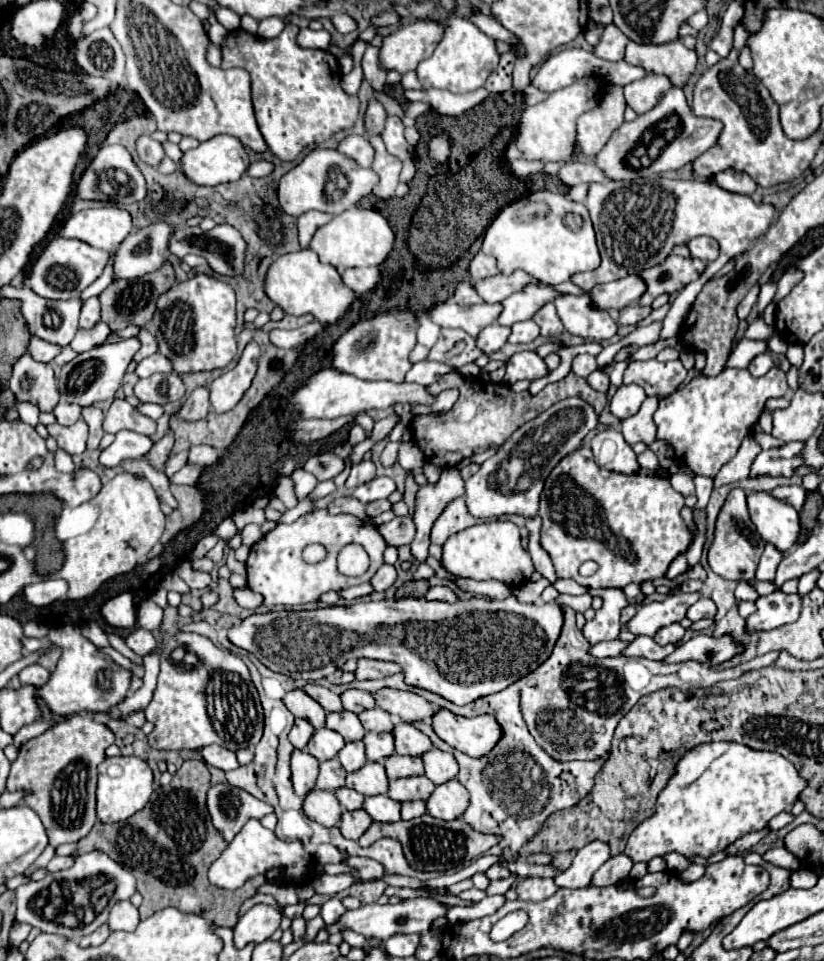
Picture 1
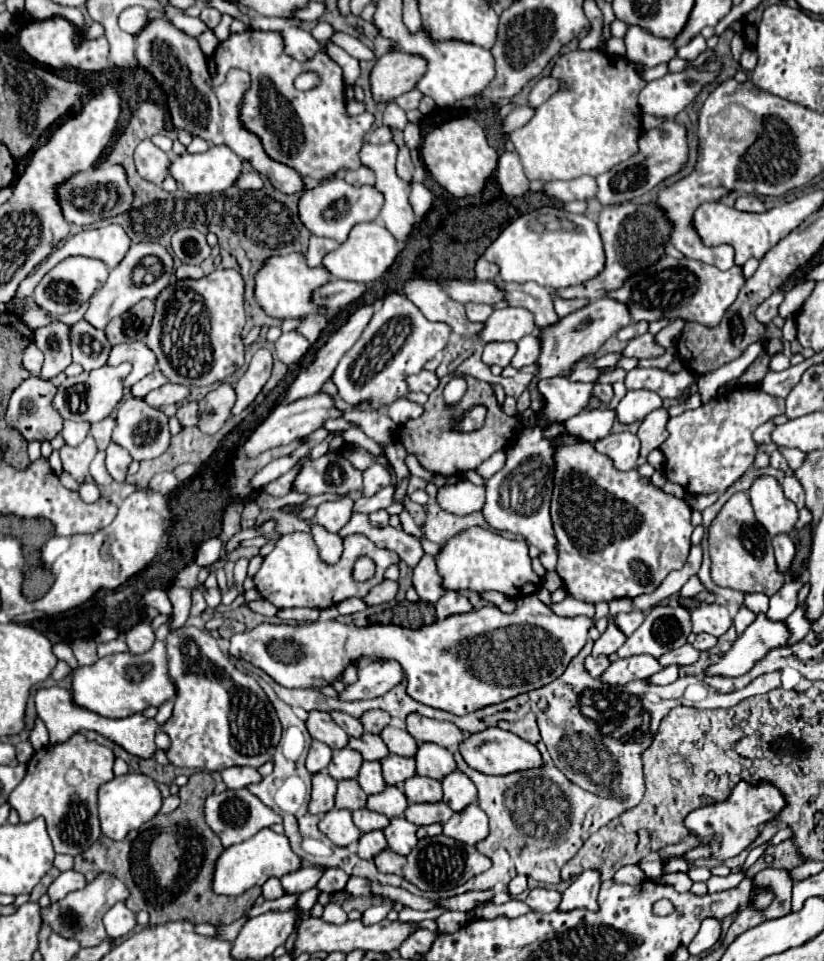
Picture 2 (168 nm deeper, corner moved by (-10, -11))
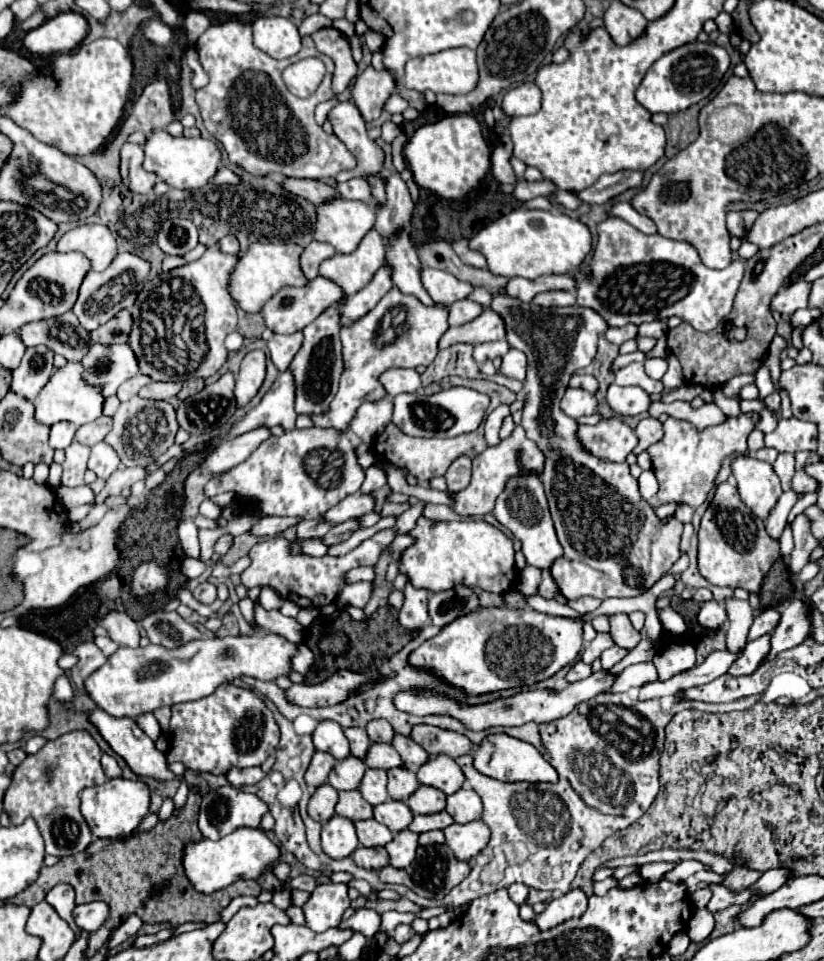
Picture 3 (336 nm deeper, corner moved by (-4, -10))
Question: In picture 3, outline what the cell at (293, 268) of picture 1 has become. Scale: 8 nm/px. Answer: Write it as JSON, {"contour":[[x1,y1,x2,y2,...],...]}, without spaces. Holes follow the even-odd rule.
{"contour":[[251,243,245,255,237,261,229,275,229,295,247,313,259,313,269,297,273,297,281,287,303,287,307,283,301,267,299,255,303,249,295,243]]}

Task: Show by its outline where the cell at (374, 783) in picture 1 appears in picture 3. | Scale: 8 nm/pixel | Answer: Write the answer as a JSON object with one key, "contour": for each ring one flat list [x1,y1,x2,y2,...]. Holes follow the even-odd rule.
{"contour":[[387,801,377,805,373,811,375,811,375,819,387,825,393,833,407,829,409,823,413,821,413,813,409,811,405,801]]}

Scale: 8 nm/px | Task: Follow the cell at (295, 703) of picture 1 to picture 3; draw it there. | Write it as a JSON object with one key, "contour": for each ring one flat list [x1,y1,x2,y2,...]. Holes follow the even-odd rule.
{"contour":[[321,721,313,733,313,743,319,751,331,753,335,759,345,759,351,755,349,741,343,733,343,727,333,721]]}

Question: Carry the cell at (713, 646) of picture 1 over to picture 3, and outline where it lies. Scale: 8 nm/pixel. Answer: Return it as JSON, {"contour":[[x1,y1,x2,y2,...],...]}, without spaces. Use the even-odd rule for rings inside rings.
{"contour":[[651,661,647,663,637,663,637,665,631,665,627,667,615,681,613,685,609,687,611,693,621,693,621,691,631,691,635,687,641,687,645,683,651,683,657,679,657,669]]}

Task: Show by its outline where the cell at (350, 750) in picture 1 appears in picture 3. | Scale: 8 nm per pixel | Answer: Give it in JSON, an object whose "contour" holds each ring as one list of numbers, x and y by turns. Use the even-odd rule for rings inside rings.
{"contour":[[367,769,365,771,365,777,361,781,361,795,363,799,369,803,369,805,377,805,377,803,385,803,389,801,389,793,387,793,387,773,385,771,373,771,373,769]]}

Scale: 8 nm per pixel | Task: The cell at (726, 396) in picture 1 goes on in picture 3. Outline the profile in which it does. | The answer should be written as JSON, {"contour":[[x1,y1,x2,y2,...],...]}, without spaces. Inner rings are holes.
{"contour":[[747,413,739,417,729,417,723,425,697,431,693,423,669,417,663,423,665,429,663,439,647,449,647,453,651,455,653,473,659,481,657,505,677,503,677,505,689,505,693,509,699,507,707,499,707,493,713,489,721,461,729,455,747,453,747,435,755,429,755,423,757,423,757,415]]}

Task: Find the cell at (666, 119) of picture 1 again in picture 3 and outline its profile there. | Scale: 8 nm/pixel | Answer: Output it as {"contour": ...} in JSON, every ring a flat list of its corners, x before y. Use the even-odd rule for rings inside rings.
{"contour":[[617,171,611,175,603,175,597,183,587,187,585,191,579,191,577,197,589,205,593,205,593,203,603,205,603,203,611,201,615,195,641,185,641,179,643,179,641,171]]}

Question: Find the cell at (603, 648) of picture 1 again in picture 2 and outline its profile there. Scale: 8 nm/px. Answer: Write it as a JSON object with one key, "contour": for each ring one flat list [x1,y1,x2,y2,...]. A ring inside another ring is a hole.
{"contour":[[587,656,587,660,585,660,585,668,587,668,587,672,589,672,591,676,595,676,595,678,599,678,599,676,607,670,607,664,611,664,607,656,597,656,597,658]]}

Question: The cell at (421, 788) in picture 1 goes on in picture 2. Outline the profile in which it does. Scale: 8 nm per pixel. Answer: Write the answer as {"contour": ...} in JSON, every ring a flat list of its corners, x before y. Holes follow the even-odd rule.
{"contour":[[439,802,439,804,409,804,405,818,409,822,417,824,417,826,427,826,427,824,433,824,433,822,445,824,451,818,451,814,453,814,453,810,445,802]]}

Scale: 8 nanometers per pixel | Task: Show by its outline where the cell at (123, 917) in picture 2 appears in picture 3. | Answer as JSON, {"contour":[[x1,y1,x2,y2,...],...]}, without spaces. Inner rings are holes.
{"contour":[[95,901,95,903,85,903,85,905,77,905,73,909,73,919,75,919,75,925,81,927,83,931,87,933,93,933,101,927,101,923,107,919,107,905,101,903,101,901]]}

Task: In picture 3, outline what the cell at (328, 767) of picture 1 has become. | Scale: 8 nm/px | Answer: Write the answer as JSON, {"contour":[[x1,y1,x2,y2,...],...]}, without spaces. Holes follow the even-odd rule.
{"contour":[[341,791,335,813,349,821,363,821,373,817,373,807,365,803,359,791]]}

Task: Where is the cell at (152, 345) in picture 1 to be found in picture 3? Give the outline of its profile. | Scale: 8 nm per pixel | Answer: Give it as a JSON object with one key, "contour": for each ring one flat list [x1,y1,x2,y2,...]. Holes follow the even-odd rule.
{"contour":[[91,343,89,353,81,359,85,383,101,387,105,397,115,395,117,387,139,373,135,353,127,343,123,345,101,345]]}

